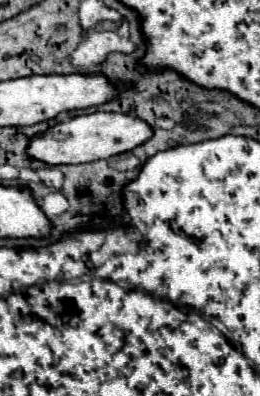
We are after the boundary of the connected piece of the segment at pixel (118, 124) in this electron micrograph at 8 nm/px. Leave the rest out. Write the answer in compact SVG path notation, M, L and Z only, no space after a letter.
M94 112L88 116L76 116L68 122L60 122L46 130L44 134L36 136L28 148L26 154L32 160L40 160L48 166L60 166L60 164L84 164L94 162L100 158L110 158L122 152L130 152L136 146L144 144L152 136L152 128L134 116L128 114L116 114L116 112Z

